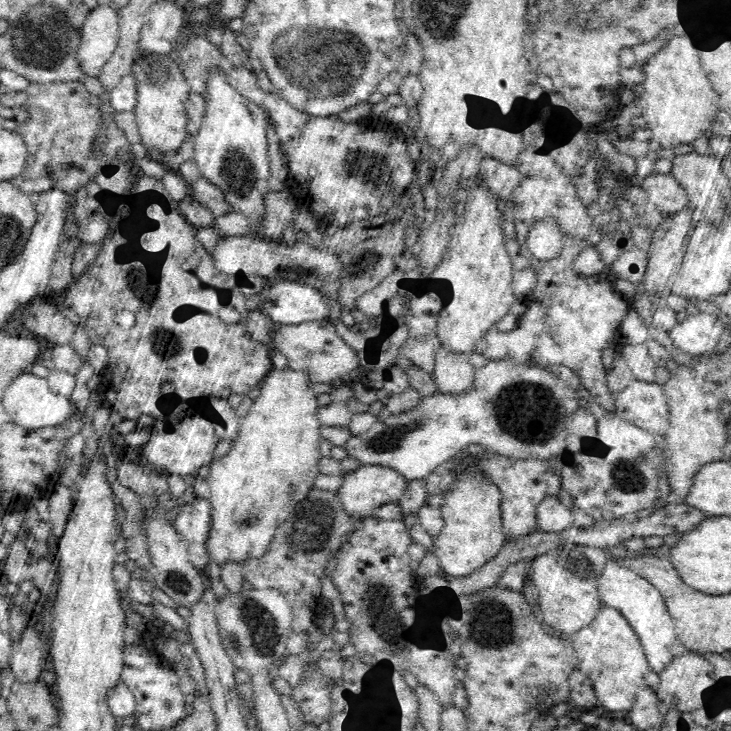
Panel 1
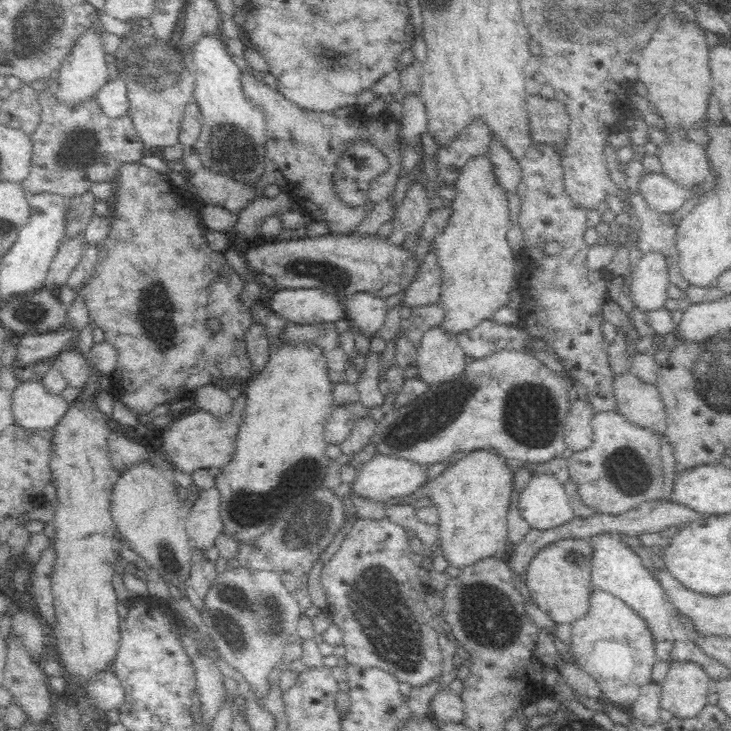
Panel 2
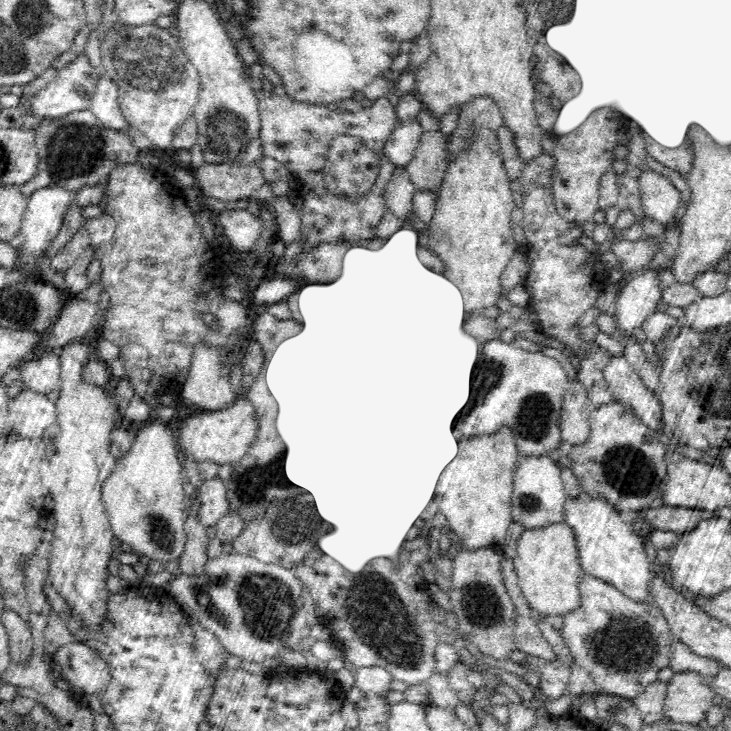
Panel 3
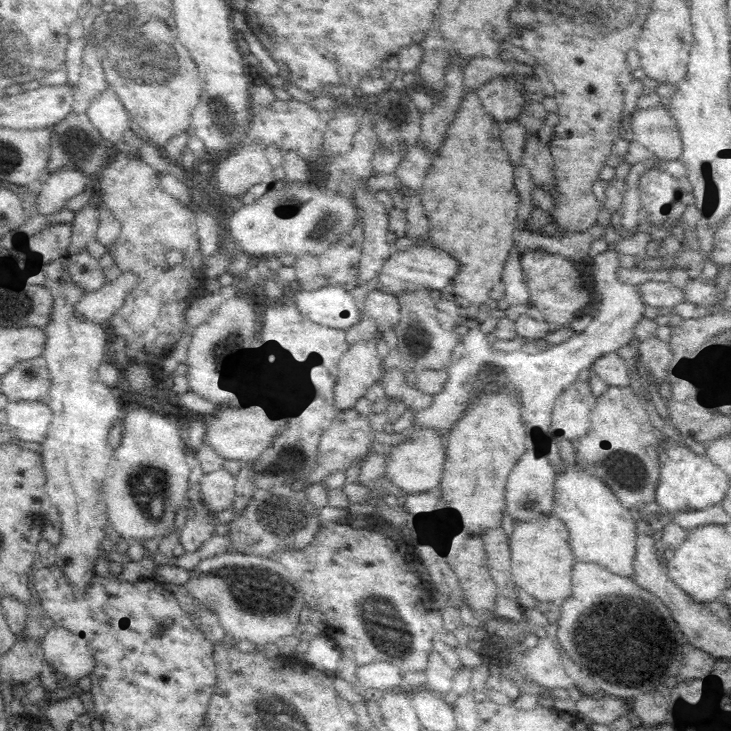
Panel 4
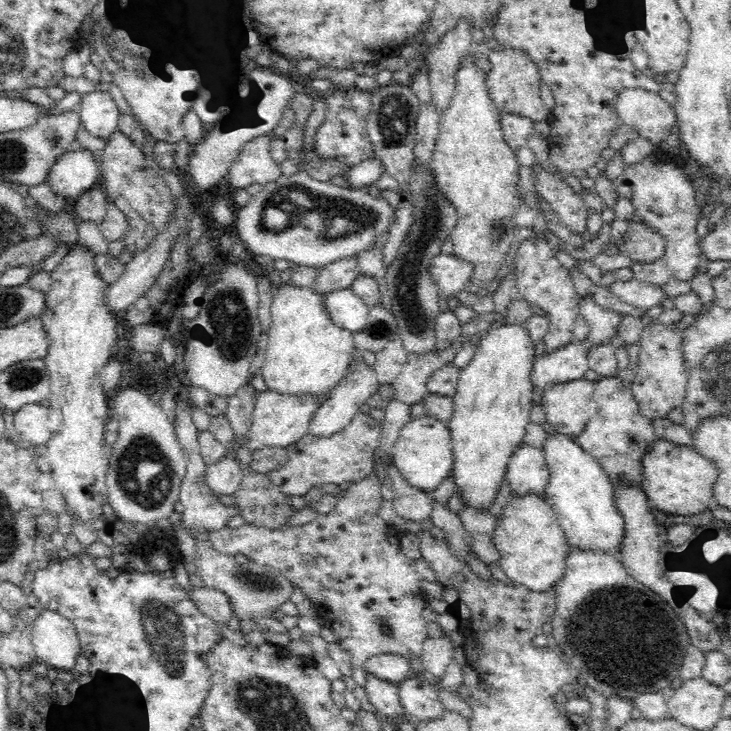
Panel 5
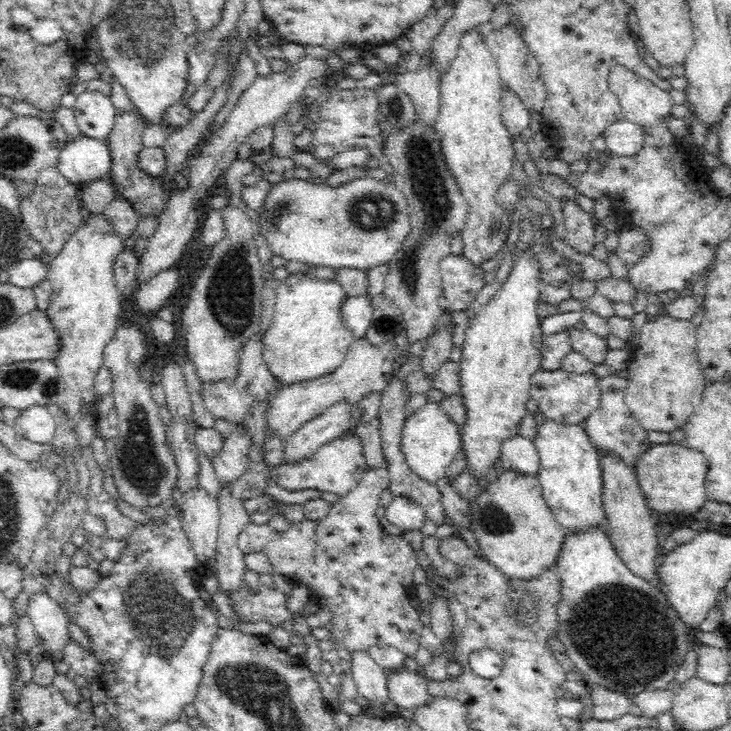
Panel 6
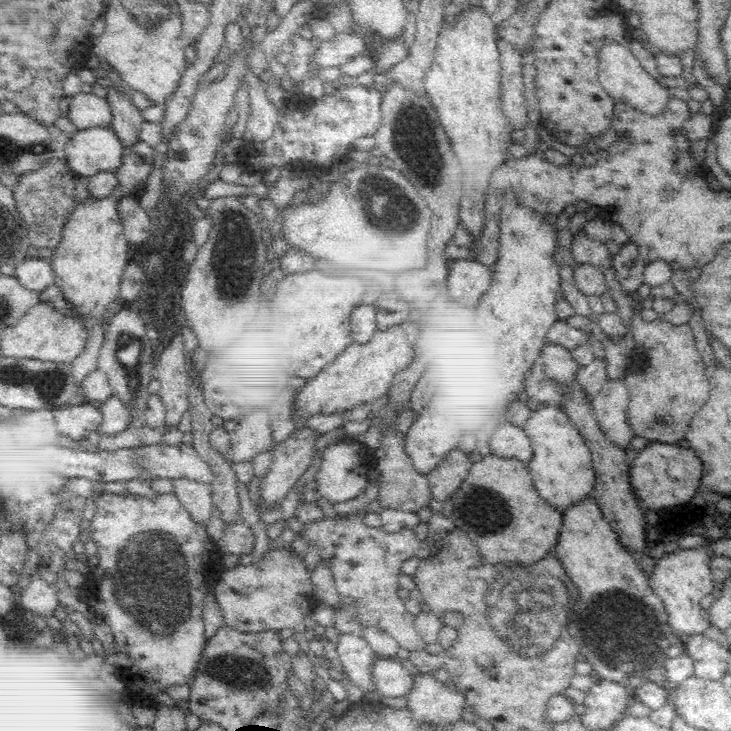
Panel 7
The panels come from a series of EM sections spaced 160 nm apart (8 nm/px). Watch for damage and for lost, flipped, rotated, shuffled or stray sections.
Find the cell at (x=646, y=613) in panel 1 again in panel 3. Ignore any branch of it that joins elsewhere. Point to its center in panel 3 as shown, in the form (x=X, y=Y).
(x=609, y=549)

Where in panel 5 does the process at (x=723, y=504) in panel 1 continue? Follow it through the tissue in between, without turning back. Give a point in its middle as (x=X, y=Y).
(x=678, y=481)

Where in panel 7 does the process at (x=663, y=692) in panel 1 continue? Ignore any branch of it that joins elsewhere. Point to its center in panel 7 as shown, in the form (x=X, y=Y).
(x=704, y=704)

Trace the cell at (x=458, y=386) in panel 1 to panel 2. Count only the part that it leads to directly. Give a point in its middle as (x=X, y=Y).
(x=441, y=358)

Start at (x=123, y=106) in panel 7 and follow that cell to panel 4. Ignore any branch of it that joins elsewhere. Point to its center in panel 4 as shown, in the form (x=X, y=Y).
(x=153, y=318)

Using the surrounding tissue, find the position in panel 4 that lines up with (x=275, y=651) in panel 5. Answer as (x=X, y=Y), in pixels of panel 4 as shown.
(x=275, y=651)

